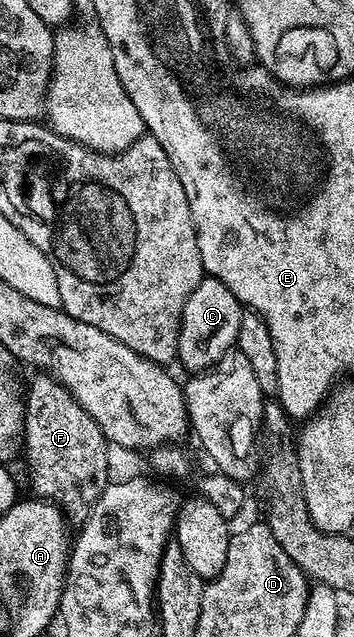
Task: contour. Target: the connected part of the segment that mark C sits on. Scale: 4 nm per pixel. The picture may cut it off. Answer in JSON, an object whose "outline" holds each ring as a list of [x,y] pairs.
{"outline":[[[208,275],[202,276],[201,282],[191,291],[183,307],[181,323],[177,331],[176,360],[186,369],[186,374],[200,375],[212,370],[237,344],[239,323],[243,306],[229,288],[219,279]]]}

